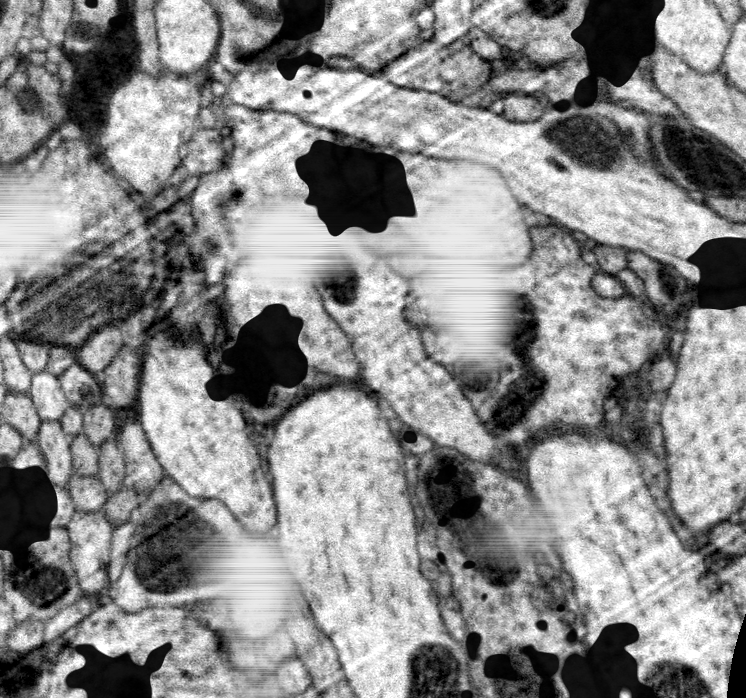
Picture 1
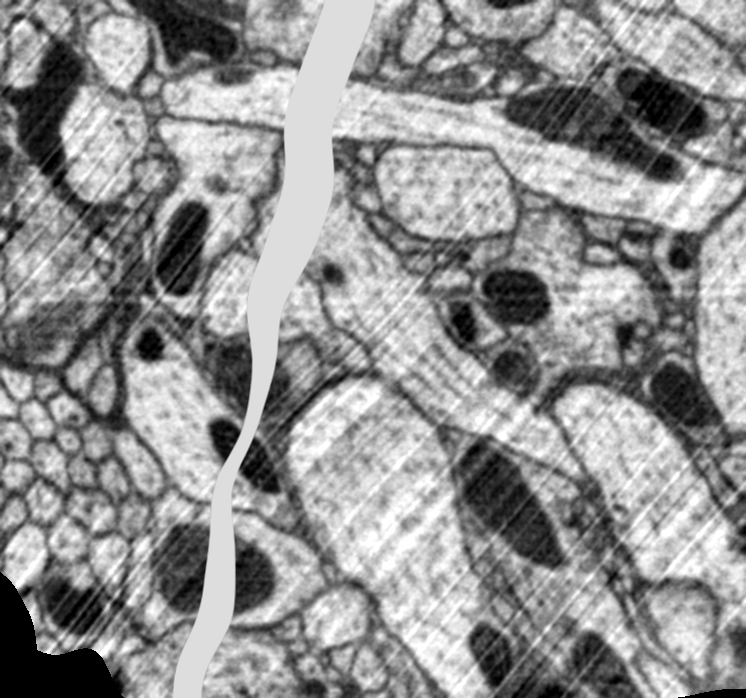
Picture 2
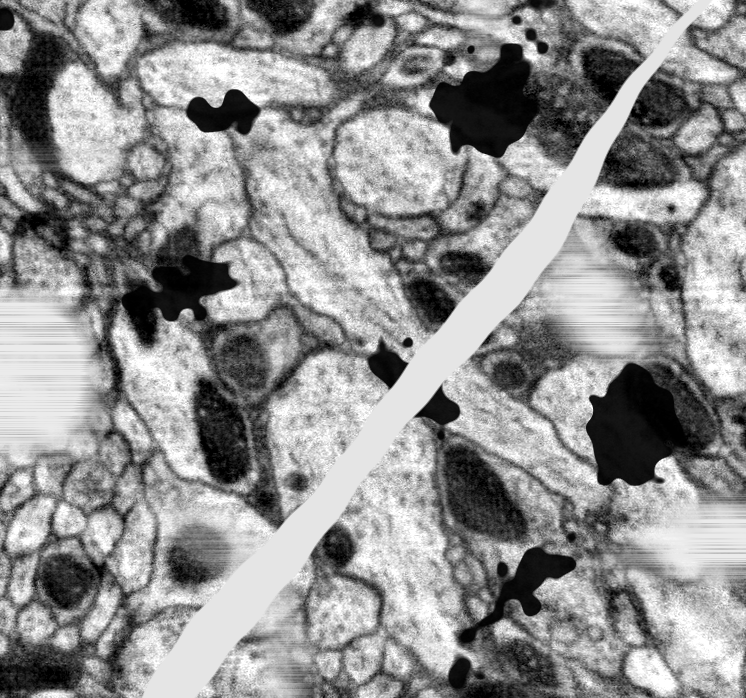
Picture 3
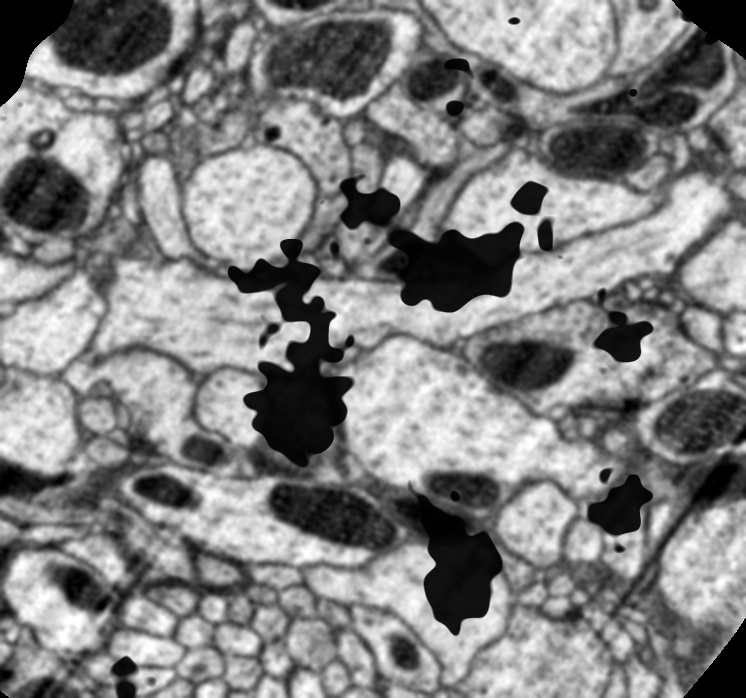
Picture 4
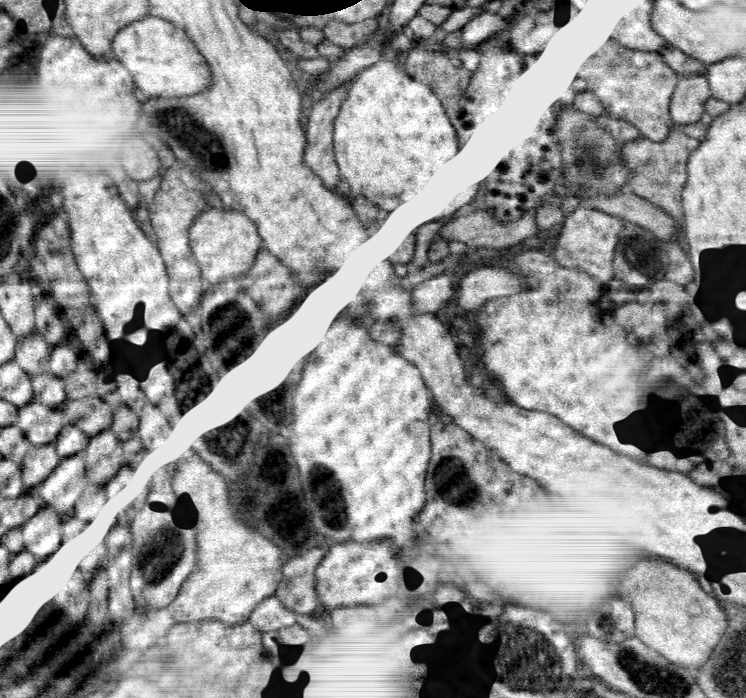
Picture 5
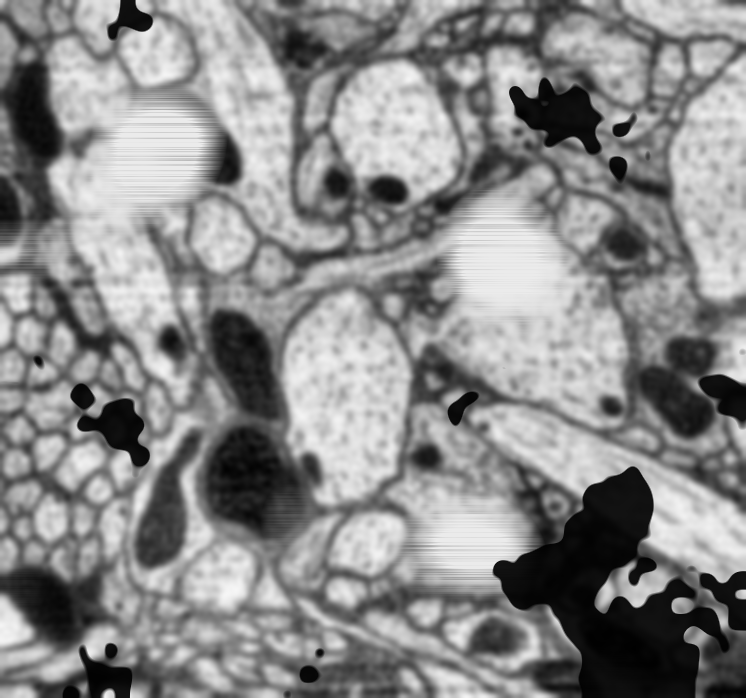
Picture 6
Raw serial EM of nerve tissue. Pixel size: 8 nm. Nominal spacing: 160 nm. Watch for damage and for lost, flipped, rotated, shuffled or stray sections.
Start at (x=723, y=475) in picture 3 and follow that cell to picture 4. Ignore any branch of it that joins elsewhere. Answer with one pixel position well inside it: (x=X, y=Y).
(x=649, y=177)

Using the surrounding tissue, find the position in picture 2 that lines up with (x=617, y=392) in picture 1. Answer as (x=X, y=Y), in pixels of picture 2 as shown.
(x=643, y=359)

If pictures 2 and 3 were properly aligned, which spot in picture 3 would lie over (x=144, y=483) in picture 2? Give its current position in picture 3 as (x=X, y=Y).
(x=143, y=476)

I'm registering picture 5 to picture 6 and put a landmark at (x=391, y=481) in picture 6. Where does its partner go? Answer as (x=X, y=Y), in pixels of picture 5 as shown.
(x=405, y=495)

